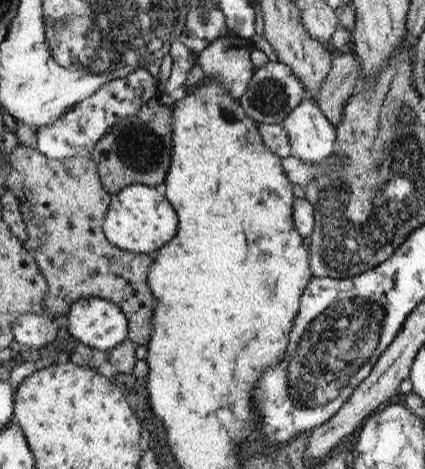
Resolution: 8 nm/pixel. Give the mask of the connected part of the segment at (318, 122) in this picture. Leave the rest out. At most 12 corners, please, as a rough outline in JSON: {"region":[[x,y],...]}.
{"region":[[317,102],[299,103],[281,126],[291,156],[321,164],[336,128]]}

